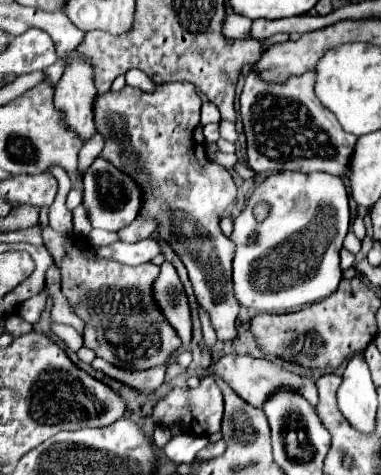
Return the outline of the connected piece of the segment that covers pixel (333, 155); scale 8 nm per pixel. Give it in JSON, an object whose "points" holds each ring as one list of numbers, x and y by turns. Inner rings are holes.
{"points":[[314,71,290,75,284,83,268,83,258,73,246,75,240,93,240,115,246,135,246,157,252,171,322,171,342,179,348,175,358,137,346,133,336,117,316,99,314,83]]}

